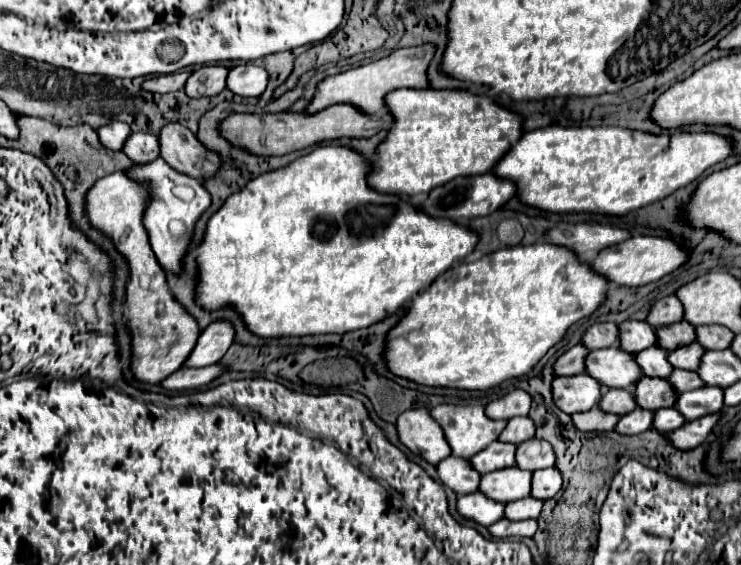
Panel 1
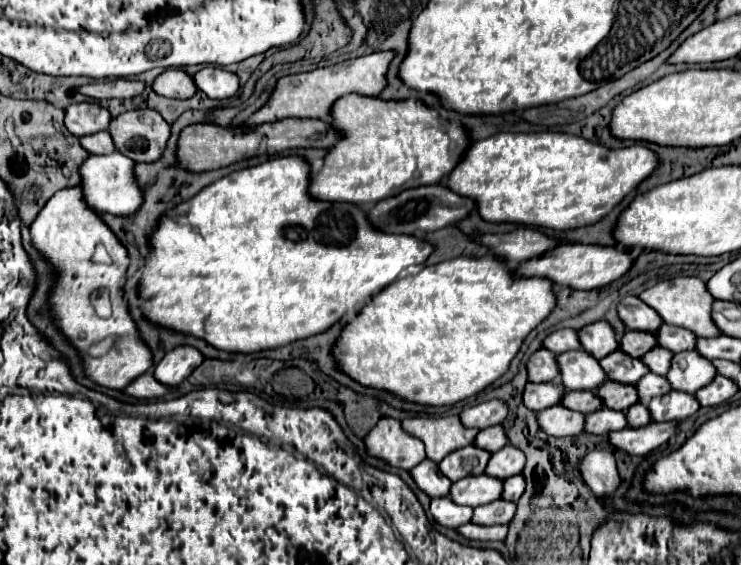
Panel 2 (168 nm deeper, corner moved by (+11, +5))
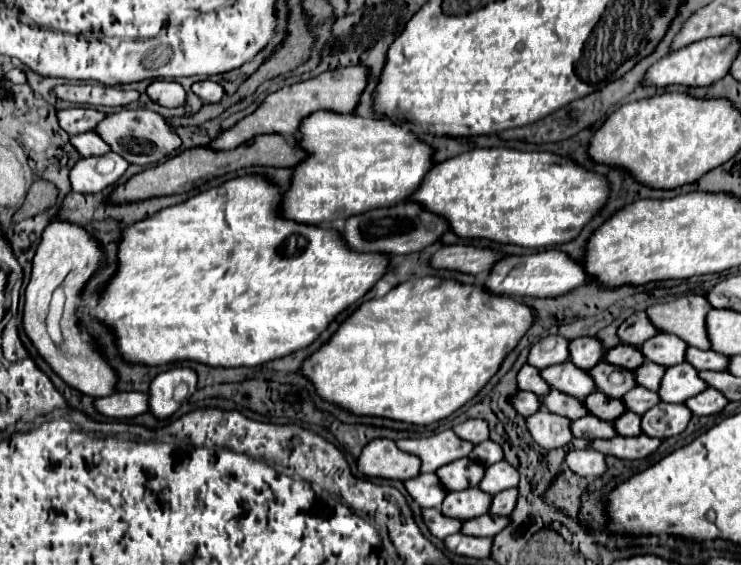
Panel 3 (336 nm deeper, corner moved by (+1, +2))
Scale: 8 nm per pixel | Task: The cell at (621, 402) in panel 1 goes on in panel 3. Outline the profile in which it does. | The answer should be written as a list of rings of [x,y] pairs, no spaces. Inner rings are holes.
[[[550,390],[548,396],[542,398],[542,404],[554,412],[554,414],[560,414],[560,416],[566,416],[570,420],[578,420],[582,416],[588,414],[586,406],[582,406],[582,400],[578,398],[572,398],[568,394],[562,394],[558,390]]]

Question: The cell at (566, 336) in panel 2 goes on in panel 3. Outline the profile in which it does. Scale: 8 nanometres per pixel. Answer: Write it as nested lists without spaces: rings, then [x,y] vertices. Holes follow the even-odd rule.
[[[546,336],[540,342],[536,342],[530,350],[528,356],[528,364],[544,370],[548,366],[566,362],[570,358],[570,350],[568,350],[570,340],[566,340],[564,336]]]

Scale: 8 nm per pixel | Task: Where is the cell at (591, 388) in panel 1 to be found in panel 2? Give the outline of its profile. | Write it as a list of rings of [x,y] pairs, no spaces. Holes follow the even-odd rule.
[[[528,383],[524,387],[524,393],[522,393],[522,401],[524,405],[530,409],[530,411],[542,411],[544,407],[550,407],[550,405],[556,405],[560,403],[560,395],[564,393],[566,389],[560,385],[552,385],[552,383]]]

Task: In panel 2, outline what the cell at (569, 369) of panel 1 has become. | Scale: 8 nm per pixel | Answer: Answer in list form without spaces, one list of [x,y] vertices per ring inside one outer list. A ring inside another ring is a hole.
[[[538,349],[528,359],[526,369],[528,369],[528,381],[530,383],[548,383],[558,375],[556,357],[550,351],[544,351],[544,349]]]

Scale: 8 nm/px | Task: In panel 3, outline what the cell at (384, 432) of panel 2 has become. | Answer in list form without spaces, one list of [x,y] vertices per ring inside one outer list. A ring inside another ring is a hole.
[[[374,438],[368,442],[358,458],[358,468],[370,478],[396,478],[408,480],[420,472],[420,458],[398,450],[396,442],[390,438]]]

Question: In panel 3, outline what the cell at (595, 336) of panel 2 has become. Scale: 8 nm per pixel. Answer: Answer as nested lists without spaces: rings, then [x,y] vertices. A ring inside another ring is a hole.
[[[584,336],[584,338],[576,338],[570,342],[570,360],[584,370],[594,368],[598,362],[604,360],[606,348],[604,342],[596,336]]]

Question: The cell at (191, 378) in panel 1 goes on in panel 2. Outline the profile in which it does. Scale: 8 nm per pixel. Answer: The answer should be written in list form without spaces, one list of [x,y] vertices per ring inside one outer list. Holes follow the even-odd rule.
[[[144,373],[140,377],[136,377],[126,389],[124,393],[134,397],[134,399],[160,399],[162,395],[166,395],[168,391],[174,391],[170,387],[164,387],[162,383],[156,383],[156,379],[152,379],[152,375]]]

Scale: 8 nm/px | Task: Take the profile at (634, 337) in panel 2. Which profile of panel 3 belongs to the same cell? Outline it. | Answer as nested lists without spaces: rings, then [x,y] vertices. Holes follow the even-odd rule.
[[[618,344],[616,348],[608,350],[604,358],[606,358],[606,362],[610,362],[614,366],[628,368],[628,370],[636,370],[644,362],[642,352],[636,346],[624,346],[624,344]]]

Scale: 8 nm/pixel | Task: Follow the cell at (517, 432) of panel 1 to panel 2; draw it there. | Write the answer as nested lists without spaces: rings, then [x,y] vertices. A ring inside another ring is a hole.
[[[500,425],[496,427],[488,427],[484,431],[480,431],[474,439],[474,445],[488,451],[488,453],[496,453],[498,449],[502,449],[508,443],[508,439],[504,439],[504,431],[500,431]]]

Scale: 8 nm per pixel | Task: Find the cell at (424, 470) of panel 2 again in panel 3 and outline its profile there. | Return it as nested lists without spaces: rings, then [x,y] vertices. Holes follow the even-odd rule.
[[[418,474],[416,478],[410,478],[404,484],[406,484],[406,490],[410,492],[410,496],[422,508],[438,508],[446,494],[446,490],[438,482],[436,474]]]

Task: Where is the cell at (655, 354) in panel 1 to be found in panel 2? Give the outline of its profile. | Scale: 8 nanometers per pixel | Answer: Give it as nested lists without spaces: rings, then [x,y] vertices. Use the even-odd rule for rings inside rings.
[[[614,351],[598,363],[604,369],[606,379],[622,385],[636,385],[636,381],[648,373],[648,367],[644,367],[640,359],[628,359],[628,355],[622,355],[622,351]]]

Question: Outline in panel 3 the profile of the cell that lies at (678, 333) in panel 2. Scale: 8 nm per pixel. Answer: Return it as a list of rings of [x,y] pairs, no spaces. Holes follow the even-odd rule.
[[[656,334],[640,346],[646,360],[658,362],[662,366],[674,366],[686,360],[686,342],[682,338],[674,338],[672,334]]]

